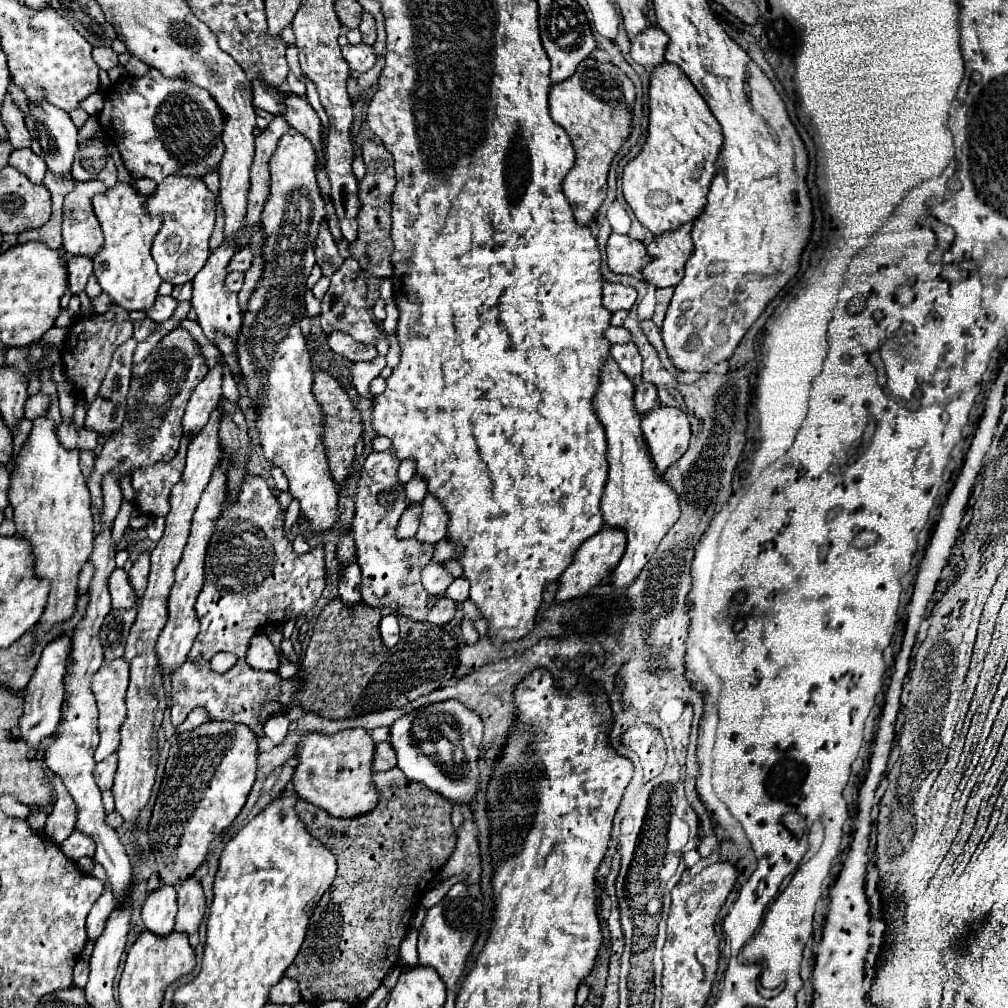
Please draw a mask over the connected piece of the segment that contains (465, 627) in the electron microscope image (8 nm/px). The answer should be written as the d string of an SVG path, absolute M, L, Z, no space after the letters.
M464 618L464 620L462 620L462 636L464 636L464 640L466 640L468 644L474 644L474 642L478 640L478 632L476 632L474 622L472 622L470 618Z

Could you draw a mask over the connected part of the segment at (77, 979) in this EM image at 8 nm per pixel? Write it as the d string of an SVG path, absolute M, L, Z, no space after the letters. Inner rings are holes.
M80 960L76 964L76 968L74 968L74 986L84 988L86 986L86 980L88 980L88 972L90 972L88 960Z

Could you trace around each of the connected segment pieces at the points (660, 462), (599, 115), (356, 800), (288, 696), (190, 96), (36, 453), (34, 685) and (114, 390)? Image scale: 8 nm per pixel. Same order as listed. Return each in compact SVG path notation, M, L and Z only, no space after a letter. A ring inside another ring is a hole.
M656 406L642 418L640 428L658 474L664 474L688 450L690 422L678 408Z
M586 58L576 68L574 76L550 88L550 116L568 132L576 152L576 162L566 174L562 186L568 202L574 208L578 224L588 226L606 198L610 164L632 130L634 100L636 90L632 80L614 64L600 64L594 58Z
M364 728L344 730L334 736L308 734L298 748L298 768L292 784L298 796L336 818L356 818L372 812L378 804L378 788L372 784L376 744Z
M246 476L238 502L226 502L222 518L216 524L216 532L208 546L206 554L206 582L196 600L196 616L200 622L200 632L194 640L192 650L188 652L186 662L172 672L172 724L182 724L188 714L202 706L208 712L208 720L230 720L234 724L244 724L256 732L258 738L264 736L264 724L278 714L288 714L296 706L296 694L302 688L302 682L296 678L280 678L278 672L258 672L246 664L246 648L250 638L262 630L268 622L288 622L292 616L302 616L320 598L326 586L324 574L324 554L322 548L316 548L308 554L296 554L292 544L284 538L282 532L282 514L278 498L272 494L264 478ZM218 652L230 652L238 658L236 666L228 672L218 674L210 668L210 660Z
M150 68L150 72L140 78L130 76L124 80L124 84L116 86L118 94L110 92L106 96L104 108L98 118L106 132L118 132L118 146L132 178L152 178L156 182L162 182L170 174L180 174L180 170L184 176L192 178L204 178L208 172L218 170L218 164L224 154L224 116L220 116L220 108L216 108L216 100L212 100L208 92L196 88L194 84L188 84L188 80L166 78L156 68Z
M36 418L10 476L8 500L14 508L18 534L32 544L36 574L52 582L36 640L42 640L54 624L60 624L74 614L78 600L78 572L92 554L94 522L90 512L90 492L78 466L78 452L80 450L68 450L60 444L52 420Z
M62 634L56 640L52 640L40 656L40 662L32 674L32 680L26 688L26 696L24 696L24 714L20 718L20 730L24 740L30 746L38 746L40 740L44 740L46 736L54 734L56 726L60 724L62 718L62 700L64 700L64 672L66 672L66 660L70 654L70 636Z
M136 340L124 342L112 358L106 378L102 380L98 398L92 400L86 412L86 426L96 432L114 432L122 428L126 416L126 394L130 384L132 370L132 354L136 348Z

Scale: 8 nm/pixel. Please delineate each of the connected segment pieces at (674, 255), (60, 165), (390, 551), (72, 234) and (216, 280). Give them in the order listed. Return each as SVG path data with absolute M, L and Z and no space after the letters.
M684 224L676 232L668 232L664 236L656 236L648 244L648 254L654 258L648 266L642 268L642 280L654 284L656 288L676 286L684 276L684 264L692 254L692 238L690 224Z
M40 100L40 104L28 104L28 108L30 112L24 120L32 136L32 150L46 160L48 170L52 170L56 176L70 176L70 166L78 150L78 128L72 124L68 112L62 112L62 108L56 108L46 100Z
M392 450L374 452L368 456L358 480L354 544L358 550L358 566L362 570L362 602L372 608L390 608L410 620L444 626L454 618L454 600L442 596L430 606L430 594L424 592L420 582L422 568L432 560L434 544L424 544L416 538L396 538L398 520L410 506L404 484L398 480L398 466L400 460L392 456Z
M100 180L76 182L76 188L64 198L62 238L64 250L70 256L94 258L104 244L100 224L92 212L92 196L106 192Z
M220 244L208 258L206 266L198 272L198 276L192 280L192 288L194 288L194 296L192 296L192 306L198 314L198 324L202 326L206 338L214 338L216 330L222 330L224 334L236 338L240 326L242 326L242 316L240 316L240 306L238 306L238 298L236 292L230 292L224 286L224 278L226 278L226 268L232 260L232 256L236 254L234 248L228 248L228 244Z

